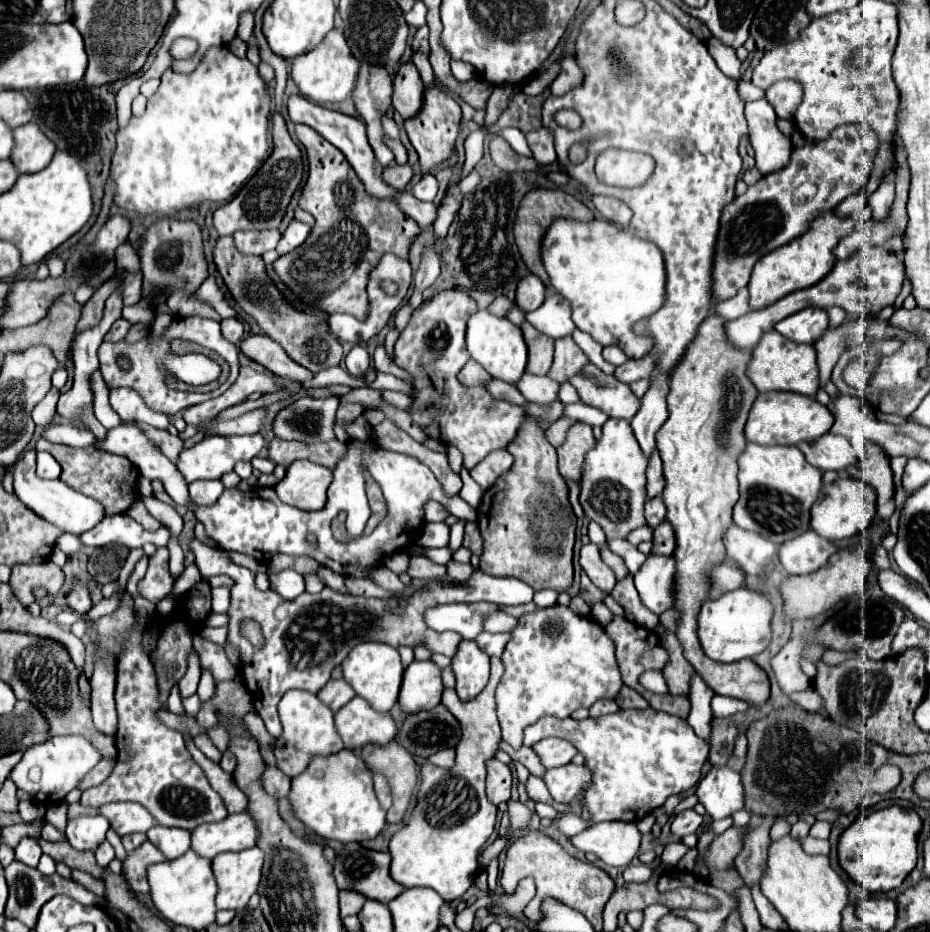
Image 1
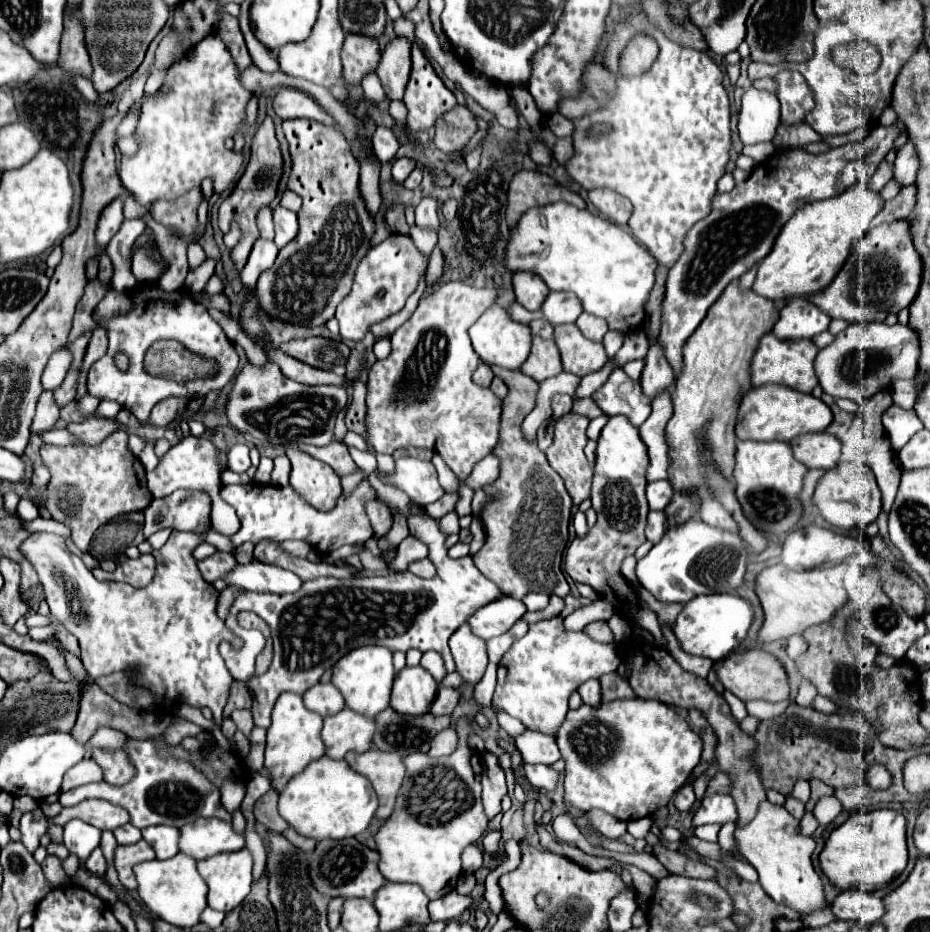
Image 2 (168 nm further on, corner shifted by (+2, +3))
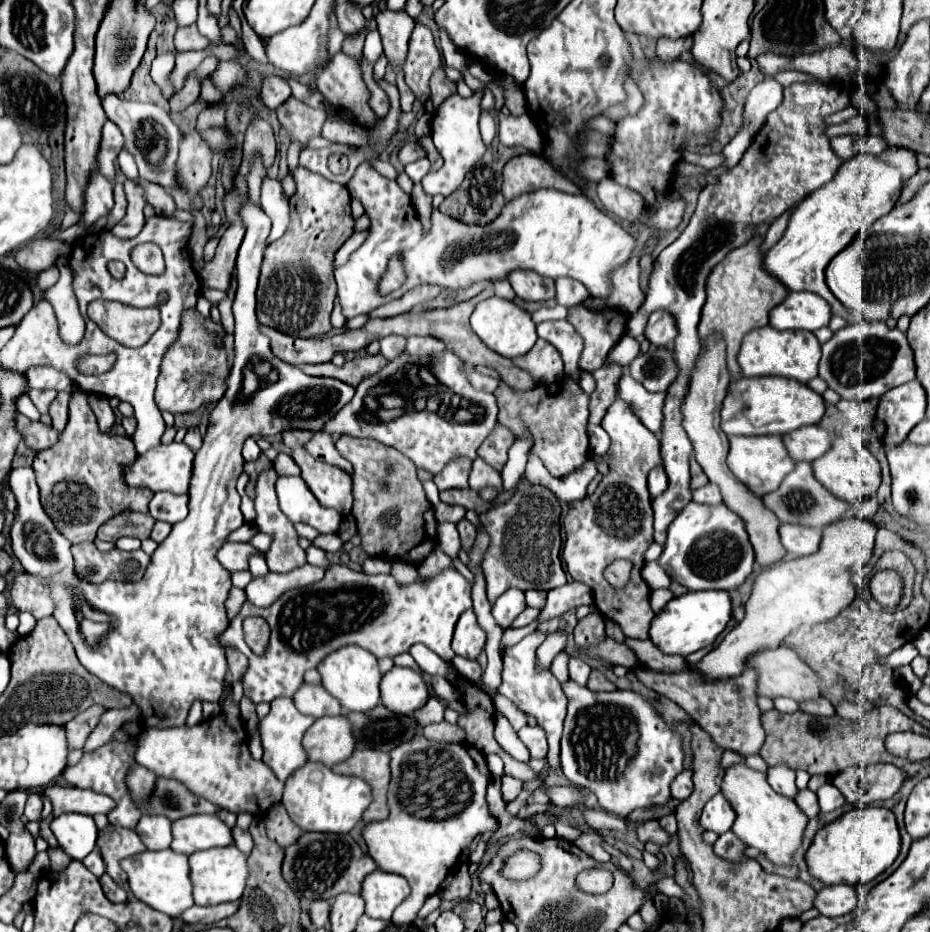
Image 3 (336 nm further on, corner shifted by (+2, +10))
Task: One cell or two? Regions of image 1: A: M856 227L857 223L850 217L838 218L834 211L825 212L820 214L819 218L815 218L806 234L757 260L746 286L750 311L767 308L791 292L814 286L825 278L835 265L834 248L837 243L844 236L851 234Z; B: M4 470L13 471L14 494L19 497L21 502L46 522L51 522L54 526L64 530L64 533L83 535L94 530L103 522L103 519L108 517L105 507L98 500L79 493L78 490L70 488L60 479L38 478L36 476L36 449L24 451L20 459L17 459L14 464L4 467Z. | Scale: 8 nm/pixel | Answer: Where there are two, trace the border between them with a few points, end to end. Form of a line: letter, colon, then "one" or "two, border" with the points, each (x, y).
A: one
B: one

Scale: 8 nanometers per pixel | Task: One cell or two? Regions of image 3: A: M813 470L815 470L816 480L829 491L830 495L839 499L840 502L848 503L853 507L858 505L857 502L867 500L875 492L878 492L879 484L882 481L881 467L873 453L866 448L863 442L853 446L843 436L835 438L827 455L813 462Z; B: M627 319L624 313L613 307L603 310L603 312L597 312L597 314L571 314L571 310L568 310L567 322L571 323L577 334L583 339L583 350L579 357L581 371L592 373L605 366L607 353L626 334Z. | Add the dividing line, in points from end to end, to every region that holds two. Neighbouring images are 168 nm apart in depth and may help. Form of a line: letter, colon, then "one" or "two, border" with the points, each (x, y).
A: one
B: one

